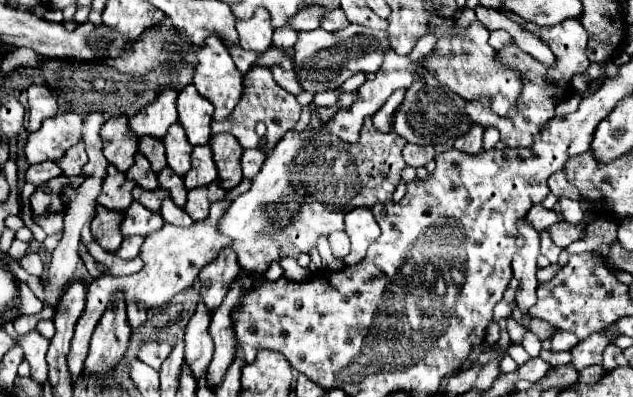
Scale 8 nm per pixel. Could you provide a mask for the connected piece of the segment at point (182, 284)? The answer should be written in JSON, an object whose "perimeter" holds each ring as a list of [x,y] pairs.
{"perimeter":[[[242,180],[234,190],[228,192],[228,196],[222,202],[212,204],[210,216],[206,220],[196,222],[190,228],[180,228],[180,226],[166,224],[158,232],[146,236],[146,240],[142,244],[142,250],[140,250],[140,258],[144,260],[144,268],[140,272],[136,272],[132,276],[118,276],[118,278],[100,276],[88,286],[88,290],[86,290],[86,308],[84,308],[80,320],[76,322],[76,332],[74,332],[74,338],[72,338],[72,350],[68,354],[68,370],[70,370],[74,380],[82,372],[82,366],[84,366],[84,360],[86,360],[86,354],[88,354],[90,336],[92,336],[96,324],[100,322],[102,314],[108,310],[108,304],[112,302],[112,298],[122,296],[126,304],[134,302],[140,310],[148,310],[148,308],[158,308],[158,306],[168,304],[176,294],[190,288],[194,284],[198,272],[202,270],[202,266],[212,262],[218,256],[218,252],[230,244],[230,238],[222,236],[218,232],[216,224],[218,224],[218,218],[222,216],[222,212],[228,208],[228,204],[240,192],[246,192],[248,188],[250,188],[250,180]]]}

